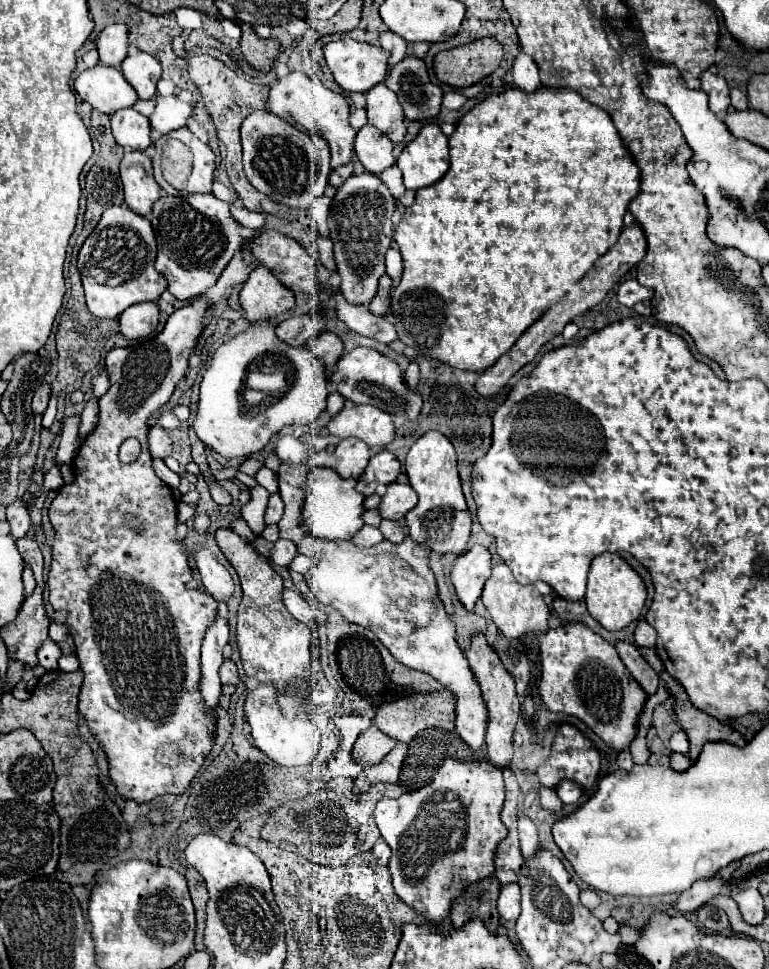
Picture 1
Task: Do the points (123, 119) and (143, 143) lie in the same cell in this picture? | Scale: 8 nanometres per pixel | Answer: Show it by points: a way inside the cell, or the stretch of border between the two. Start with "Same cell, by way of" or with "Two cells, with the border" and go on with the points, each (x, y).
Same cell, by way of (130, 133)

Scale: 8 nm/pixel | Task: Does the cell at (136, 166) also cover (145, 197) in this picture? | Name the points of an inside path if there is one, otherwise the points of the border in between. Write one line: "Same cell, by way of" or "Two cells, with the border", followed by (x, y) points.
Same cell, by way of (139, 185)

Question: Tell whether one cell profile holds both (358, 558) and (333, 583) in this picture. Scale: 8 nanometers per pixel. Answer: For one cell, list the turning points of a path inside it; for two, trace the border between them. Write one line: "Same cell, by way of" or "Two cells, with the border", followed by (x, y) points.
Same cell, by way of (346, 570)

